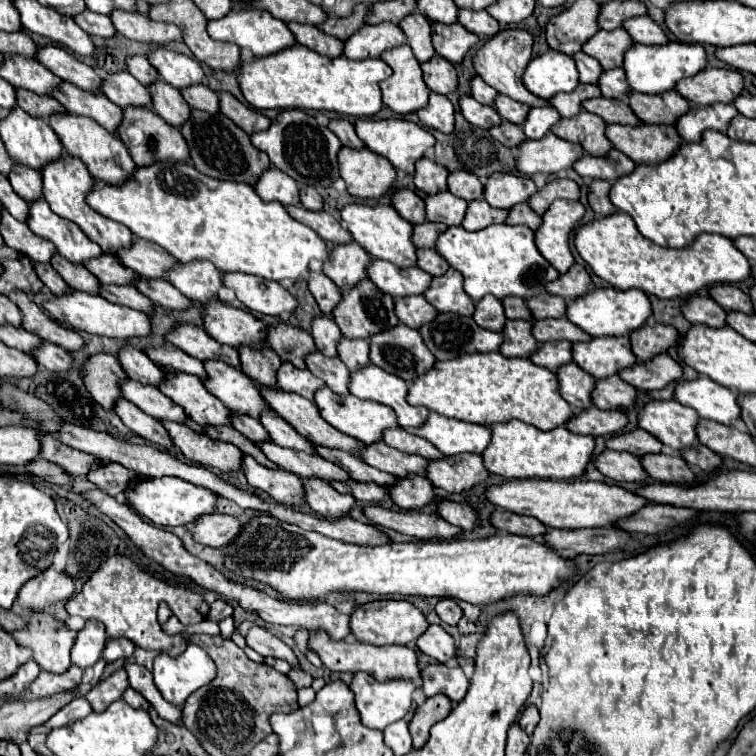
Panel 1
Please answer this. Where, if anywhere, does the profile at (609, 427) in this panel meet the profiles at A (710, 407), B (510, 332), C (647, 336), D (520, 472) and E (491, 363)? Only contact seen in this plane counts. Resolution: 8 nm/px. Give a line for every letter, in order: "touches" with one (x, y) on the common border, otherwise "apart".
A: apart
B: apart
C: apart
D: touches (577, 433)
E: touches (569, 419)

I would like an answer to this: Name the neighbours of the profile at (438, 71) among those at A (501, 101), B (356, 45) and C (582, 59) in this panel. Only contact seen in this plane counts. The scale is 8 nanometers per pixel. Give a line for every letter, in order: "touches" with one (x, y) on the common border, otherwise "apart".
A: apart
B: apart
C: apart

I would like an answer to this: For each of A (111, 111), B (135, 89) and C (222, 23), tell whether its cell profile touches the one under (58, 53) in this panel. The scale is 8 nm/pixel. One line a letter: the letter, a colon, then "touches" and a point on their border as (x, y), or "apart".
A: touches (80, 87)
B: touches (100, 84)
C: apart

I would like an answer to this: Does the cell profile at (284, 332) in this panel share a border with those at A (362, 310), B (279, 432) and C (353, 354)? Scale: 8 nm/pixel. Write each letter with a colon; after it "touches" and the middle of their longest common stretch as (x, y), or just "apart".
A: apart
B: apart
C: apart

